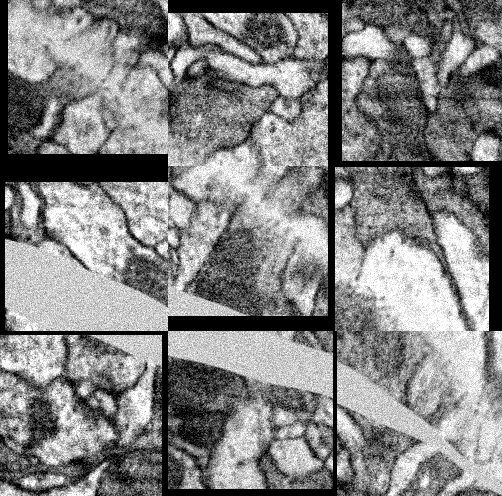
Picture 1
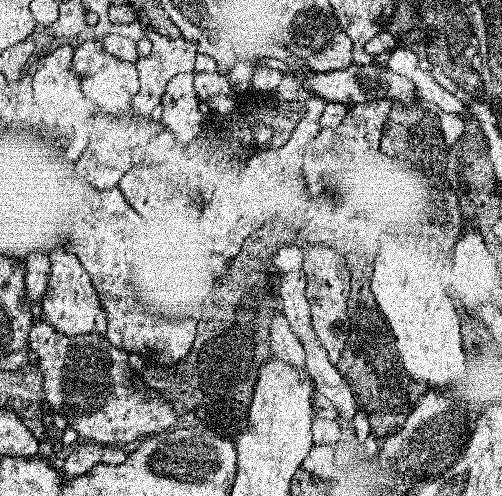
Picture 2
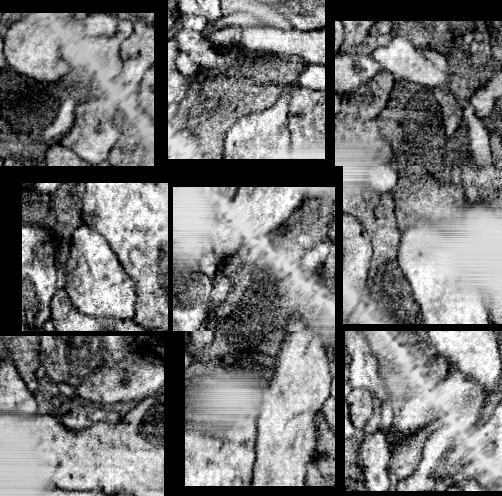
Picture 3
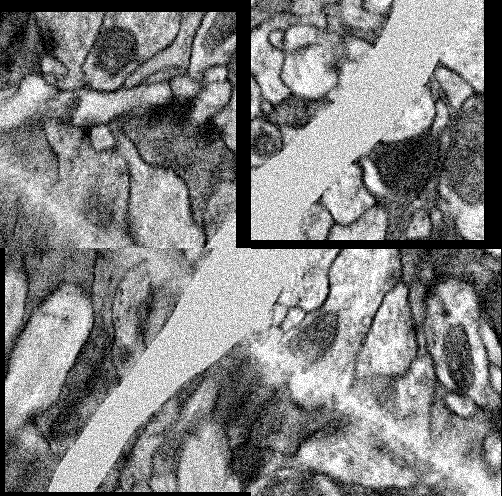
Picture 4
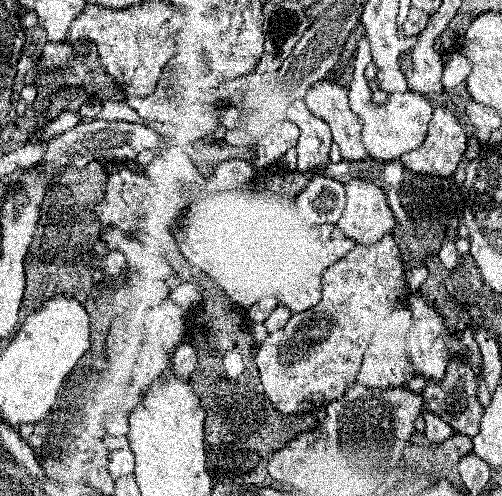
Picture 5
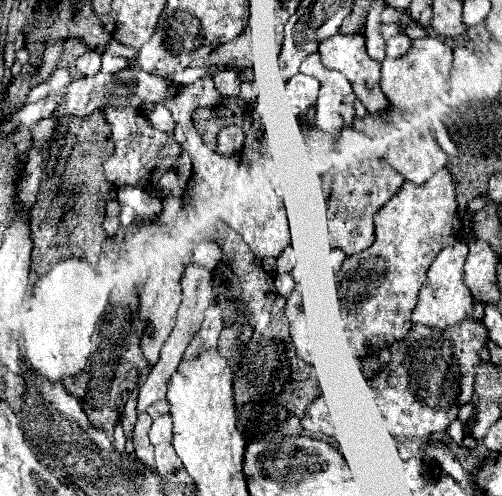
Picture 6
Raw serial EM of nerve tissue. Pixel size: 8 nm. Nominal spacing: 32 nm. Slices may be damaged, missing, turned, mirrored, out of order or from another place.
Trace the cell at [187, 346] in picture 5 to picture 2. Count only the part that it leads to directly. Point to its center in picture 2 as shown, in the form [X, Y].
[283, 345]

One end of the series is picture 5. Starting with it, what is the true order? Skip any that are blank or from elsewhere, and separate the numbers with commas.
5, 6, 2, 4, 3, 1

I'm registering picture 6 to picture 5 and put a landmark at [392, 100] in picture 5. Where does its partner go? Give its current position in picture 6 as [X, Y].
[410, 46]

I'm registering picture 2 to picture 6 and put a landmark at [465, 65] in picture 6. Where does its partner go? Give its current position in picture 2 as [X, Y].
[58, 64]

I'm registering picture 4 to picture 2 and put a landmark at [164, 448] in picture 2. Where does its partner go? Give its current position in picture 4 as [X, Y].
[305, 488]

